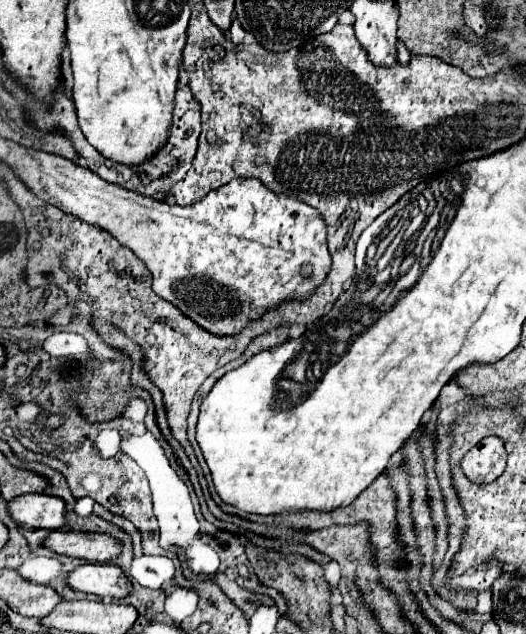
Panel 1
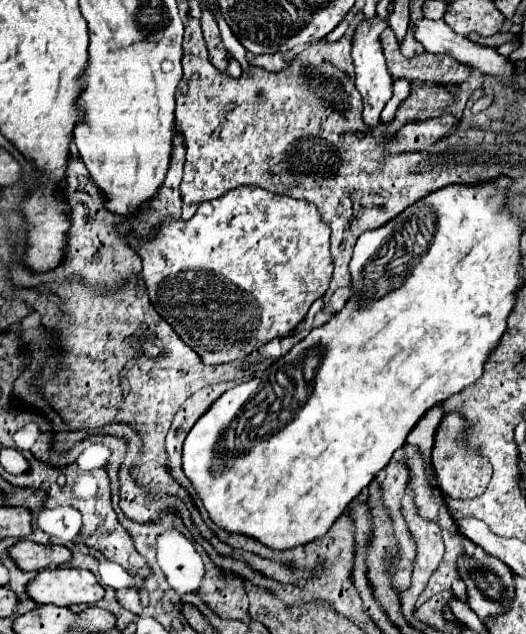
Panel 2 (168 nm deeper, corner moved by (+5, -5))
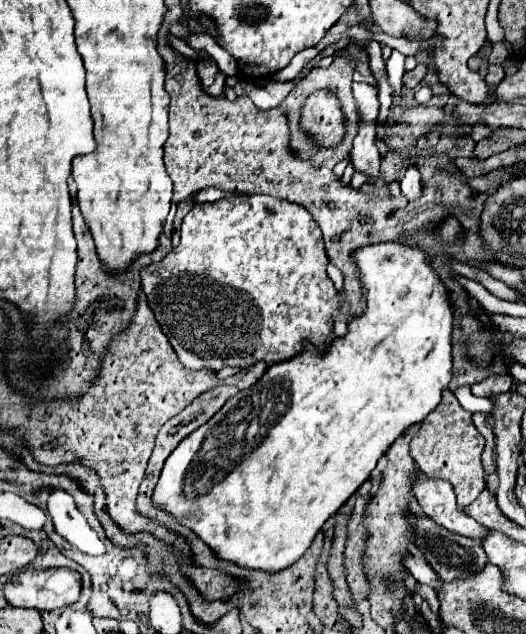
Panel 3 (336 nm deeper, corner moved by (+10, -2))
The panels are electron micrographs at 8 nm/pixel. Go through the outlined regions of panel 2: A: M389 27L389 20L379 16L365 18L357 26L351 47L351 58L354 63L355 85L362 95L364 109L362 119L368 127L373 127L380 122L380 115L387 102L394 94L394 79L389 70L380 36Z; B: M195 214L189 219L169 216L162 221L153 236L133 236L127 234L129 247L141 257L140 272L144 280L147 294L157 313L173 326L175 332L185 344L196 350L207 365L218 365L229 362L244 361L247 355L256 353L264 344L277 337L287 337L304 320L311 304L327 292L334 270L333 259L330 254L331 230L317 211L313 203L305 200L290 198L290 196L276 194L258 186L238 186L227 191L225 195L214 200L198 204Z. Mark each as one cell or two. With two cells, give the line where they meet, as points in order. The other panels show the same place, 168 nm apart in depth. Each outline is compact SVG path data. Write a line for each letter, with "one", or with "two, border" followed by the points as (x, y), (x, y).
A: one
B: one

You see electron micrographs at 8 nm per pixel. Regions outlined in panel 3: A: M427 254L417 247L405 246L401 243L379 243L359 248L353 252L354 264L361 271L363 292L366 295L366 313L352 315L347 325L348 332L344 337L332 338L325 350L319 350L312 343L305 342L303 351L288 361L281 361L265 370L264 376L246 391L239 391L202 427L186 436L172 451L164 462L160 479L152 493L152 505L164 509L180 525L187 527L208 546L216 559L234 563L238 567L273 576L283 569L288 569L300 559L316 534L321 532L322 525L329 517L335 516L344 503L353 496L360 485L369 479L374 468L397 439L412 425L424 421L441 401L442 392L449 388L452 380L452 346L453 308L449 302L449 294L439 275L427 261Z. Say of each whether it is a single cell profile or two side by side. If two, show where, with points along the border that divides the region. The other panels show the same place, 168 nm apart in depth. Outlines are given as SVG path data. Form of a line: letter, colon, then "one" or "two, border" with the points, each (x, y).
A: one

